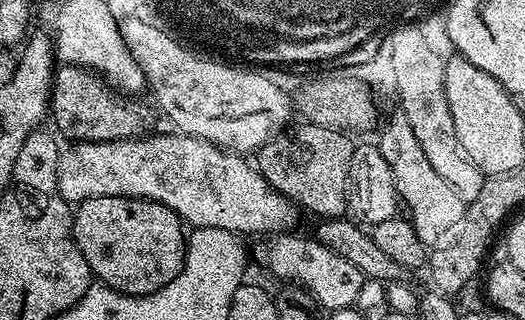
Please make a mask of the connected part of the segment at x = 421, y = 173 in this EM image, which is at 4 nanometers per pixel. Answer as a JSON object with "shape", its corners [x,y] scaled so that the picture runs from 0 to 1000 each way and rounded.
{"shape":[[[752,353],[735,384],[718,431],[718,450],[726,484],[733,484],[733,509],[741,509],[741,525],[749,534],[749,572],[771,653],[775,641],[773,663],[783,706],[790,713],[794,734],[802,734],[802,759],[815,772],[827,769],[829,753],[840,747],[840,734],[848,734],[848,722],[855,722],[855,709],[865,709],[886,672],[891,631],[882,628],[878,609],[863,597],[863,584],[855,584],[853,566],[840,559],[840,547],[810,488],[802,447],[794,447],[777,375],[764,353]]]}

